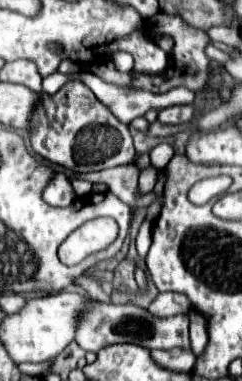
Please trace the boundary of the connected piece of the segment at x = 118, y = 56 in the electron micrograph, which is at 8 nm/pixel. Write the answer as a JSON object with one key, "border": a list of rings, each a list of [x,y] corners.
{"border":[[[115,53],[113,57],[113,63],[115,63],[115,67],[119,69],[119,71],[123,71],[123,73],[129,73],[131,69],[133,69],[133,57],[129,55],[129,53]]]}

